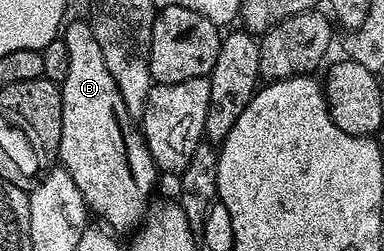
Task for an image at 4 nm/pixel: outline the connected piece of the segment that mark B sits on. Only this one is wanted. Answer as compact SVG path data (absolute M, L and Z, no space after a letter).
M83 18L70 23L71 20L61 31L69 48L69 73L61 84L63 108L57 159L62 170L73 177L73 185L81 189L88 212L92 216L100 215L104 219L100 220L112 232L131 233L149 214L157 168L142 130L131 127L133 117L125 109L125 101L121 101L109 69L105 69L105 57L101 54L101 45L97 45L97 37L93 37L90 22Z

